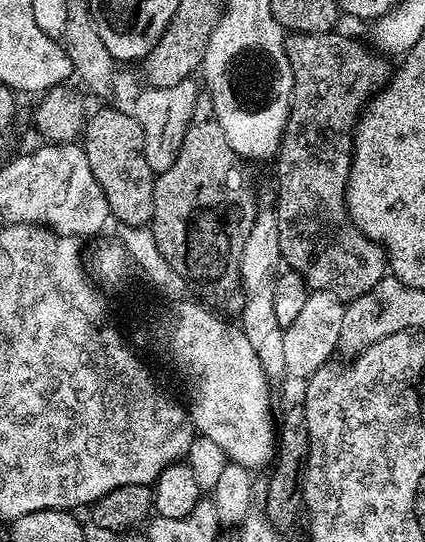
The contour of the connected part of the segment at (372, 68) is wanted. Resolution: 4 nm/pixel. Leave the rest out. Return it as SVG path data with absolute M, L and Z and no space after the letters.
M339 32L291 33L286 38L289 63L295 72L295 86L291 96L291 118L287 120L283 142L279 145L273 166L275 165L275 177L279 180L277 216L282 264L290 272L300 273L308 290L331 292L333 296L349 302L365 295L369 287L377 287L377 283L389 269L383 248L351 222L347 210L347 184L351 174L351 146L355 123L367 102L387 84L393 69L392 66L387 66L386 56Z

